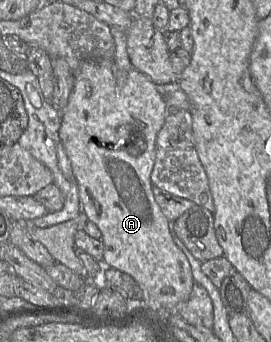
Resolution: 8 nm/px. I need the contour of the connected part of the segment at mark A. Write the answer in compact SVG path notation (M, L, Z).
M114 58L87 59L74 72L74 86L61 113L59 135L77 181L82 212L102 233L102 265L129 274L146 298L176 312L177 306L188 300L195 281L188 259L174 243L169 220L162 213L152 190L156 138L167 115L166 101L148 76L135 68L126 73L119 71Z

